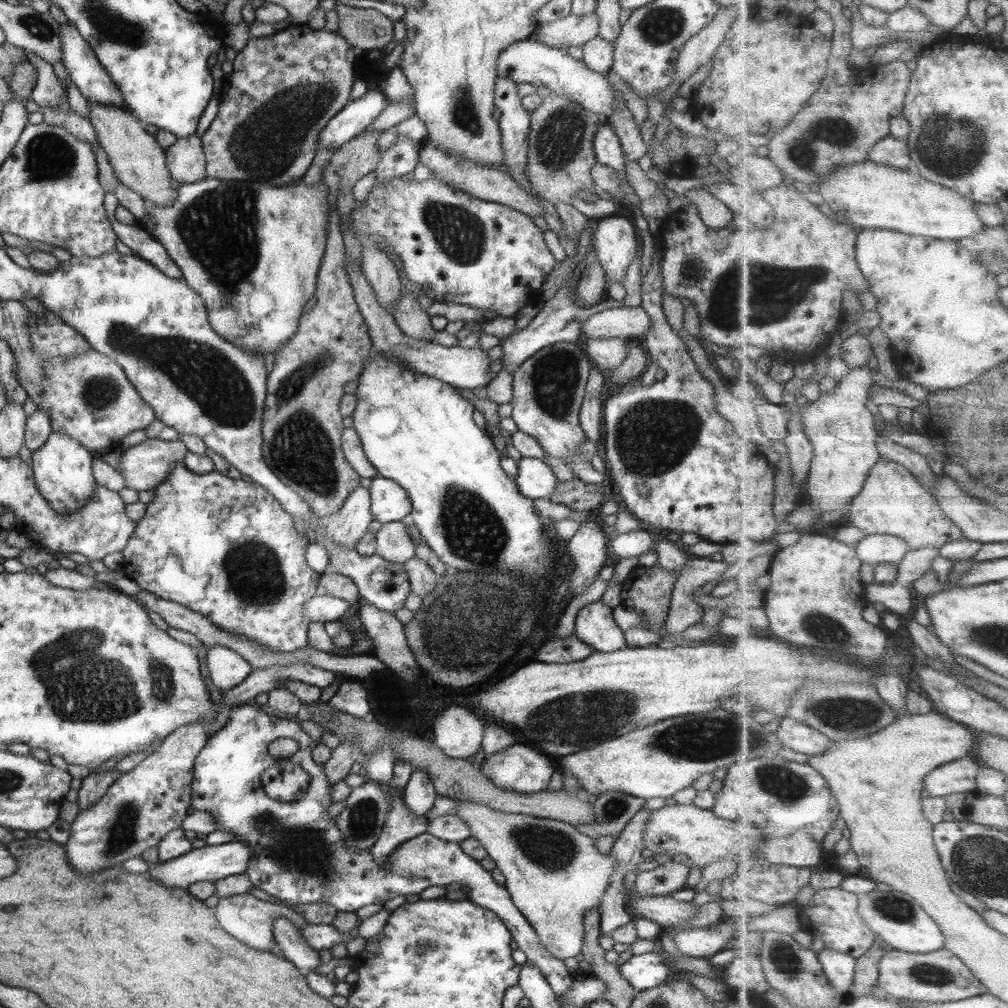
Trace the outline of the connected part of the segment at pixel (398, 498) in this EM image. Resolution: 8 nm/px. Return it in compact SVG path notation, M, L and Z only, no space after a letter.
M376 476L368 489L373 520L381 523L394 522L410 514L411 500L396 481Z

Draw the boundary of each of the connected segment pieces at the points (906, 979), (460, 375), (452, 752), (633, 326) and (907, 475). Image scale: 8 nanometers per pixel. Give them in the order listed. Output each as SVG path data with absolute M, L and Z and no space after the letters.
M948 947L926 954L888 950L881 960L880 986L890 996L925 1003L956 1002L989 992L987 985L976 976L973 969Z
M345 256L348 263L347 272L353 286L355 301L358 303L359 311L364 317L368 327L369 337L373 344L373 350L380 352L385 356L393 356L395 360L399 360L404 366L410 370L415 370L418 374L424 374L436 378L456 388L476 390L482 386L488 386L493 378L488 376L490 357L486 350L481 349L464 349L462 347L446 347L438 342L426 342L425 340L416 340L406 336L400 327L397 325L394 316L388 313L387 310L380 306L376 300L371 284L366 280L360 267L356 267L350 263L354 261L350 257Z
M460 702L448 704L434 720L433 743L450 758L468 759L481 748L483 720Z
M624 305L591 314L581 324L581 334L583 338L619 338L628 341L645 338L650 323L650 315L641 306Z
M882 458L872 469L864 490L855 498L851 509L854 528L868 535L893 534L908 541L911 550L944 548L952 541L963 539L963 528L941 505L941 500L929 491L923 481L902 463Z

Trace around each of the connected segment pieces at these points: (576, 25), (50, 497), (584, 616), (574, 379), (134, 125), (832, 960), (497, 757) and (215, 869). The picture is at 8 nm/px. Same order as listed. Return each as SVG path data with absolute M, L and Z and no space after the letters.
M570 13L566 18L536 26L530 39L559 49L582 47L588 40L598 36L599 28L599 18L596 14L576 16Z
M62 432L50 433L42 448L32 452L32 470L38 492L58 514L70 514L82 508L97 487L92 463L92 451Z
M601 601L584 606L576 616L573 635L594 652L622 650L628 644L625 632L614 621L612 610Z
M560 341L541 348L512 372L513 397L510 404L513 410L510 418L517 424L518 430L538 439L548 457L561 458L566 462L579 459L581 455L581 444L586 434L579 423L579 410L586 394L591 364L580 342Z
M89 100L88 107L90 107L88 120L96 130L97 140L108 156L116 179L149 204L153 203L155 206L173 204L177 195L177 183L166 168L164 149L156 141L154 130L146 127L126 109L98 105L90 103Z
M828 946L819 954L819 957L836 990L842 996L850 998L853 991L852 986L855 984L859 958Z
M518 741L502 752L486 755L479 769L498 788L513 790L514 792L546 791L549 788L551 776L554 774L554 764L548 755Z
M230 841L219 845L205 845L201 848L193 848L190 852L172 860L154 864L147 871L148 876L158 880L164 886L184 886L203 880L220 880L227 876L242 874L248 868L252 858L252 848L245 842Z

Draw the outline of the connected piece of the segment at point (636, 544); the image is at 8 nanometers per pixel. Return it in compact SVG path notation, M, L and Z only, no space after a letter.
M644 527L610 537L609 547L616 557L636 558L653 549L653 539L649 528Z

